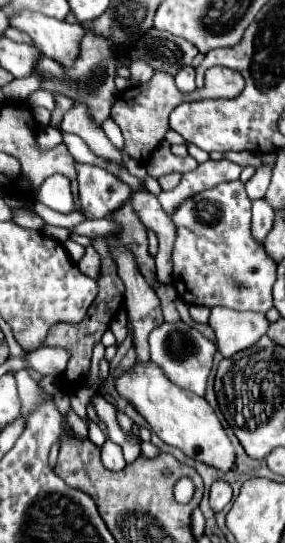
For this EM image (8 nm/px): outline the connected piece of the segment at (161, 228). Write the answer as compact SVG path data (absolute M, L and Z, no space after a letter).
M139 187L133 195L133 211L139 217L139 221L157 235L159 239L159 253L155 255L157 265L157 279L161 283L171 283L173 263L171 263L171 251L175 241L175 227L171 225L171 217L163 211L159 205L157 195L153 195L147 187Z

